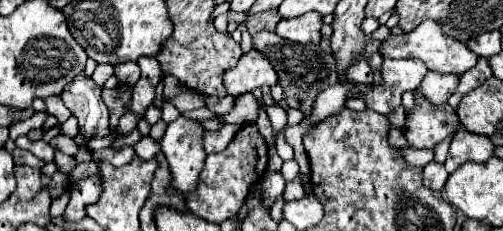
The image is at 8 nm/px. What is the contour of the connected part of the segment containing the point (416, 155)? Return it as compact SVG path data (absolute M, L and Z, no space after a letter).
M407 149L405 151L407 163L415 167L425 167L429 161L433 161L433 157L435 157L433 149Z

